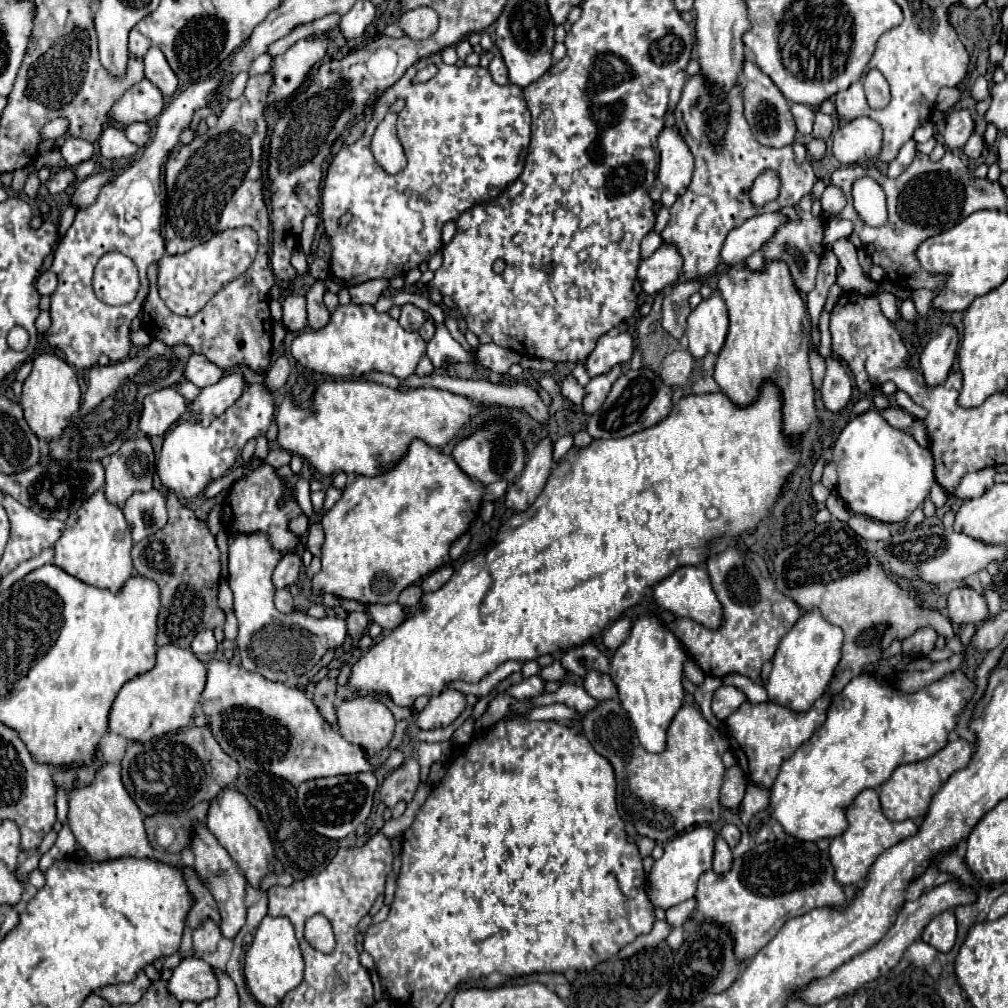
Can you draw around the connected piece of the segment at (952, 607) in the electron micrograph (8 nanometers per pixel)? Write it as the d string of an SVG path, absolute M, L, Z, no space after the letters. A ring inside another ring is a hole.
M957 586L949 592L949 618L955 624L981 624L987 620L985 596L969 586Z

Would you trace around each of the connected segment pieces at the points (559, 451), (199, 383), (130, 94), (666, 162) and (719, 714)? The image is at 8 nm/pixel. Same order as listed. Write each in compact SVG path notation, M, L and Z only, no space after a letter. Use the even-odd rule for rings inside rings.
M565 435L560 437L553 445L553 459L555 462L559 462L561 458L567 454L567 452L573 446L573 436Z
M191 354L185 364L185 378L193 382L197 388L215 384L217 380L221 380L221 376L223 376L223 370L217 368L213 362L209 362L201 354Z
M147 78L133 84L113 106L111 118L119 124L133 122L149 122L157 118L163 110L163 96L157 86L153 86Z
M675 126L661 130L657 146L661 154L657 182L663 184L661 202L669 208L689 186L693 174L693 154Z
M721 686L715 694L713 694L713 716L717 720L725 720L729 714L733 714L741 704L745 702L745 694L741 690L737 690L735 686Z

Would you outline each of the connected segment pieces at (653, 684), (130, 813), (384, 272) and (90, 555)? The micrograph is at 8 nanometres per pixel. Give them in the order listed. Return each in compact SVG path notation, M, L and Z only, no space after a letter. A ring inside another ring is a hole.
M639 616L631 628L629 638L625 640L625 644L613 654L613 662L611 662L611 680L617 686L619 692L619 702L623 706L623 710L629 714L637 738L641 742L641 746L647 752L663 752L667 748L667 728L671 724L671 720L675 718L677 710L683 704L683 696L685 690L681 686L683 680L683 662L685 662L685 650L681 646L681 642L673 636L673 632L669 632L665 628L663 622L659 622L657 618L647 618L647 616Z
M103 764L91 784L83 788L73 788L67 794L69 814L67 824L75 834L81 848L91 860L111 860L111 858L153 858L153 848L147 840L143 814L129 796L121 780L121 764Z
M433 54L429 58L423 58L419 60L413 68L409 68L409 72L393 86L385 92L385 96L381 96L373 108L373 114L371 114L371 120L367 122L367 132L365 136L351 146L343 146L341 152L333 158L333 162L329 164L327 168L327 176L325 176L325 182L323 182L323 192L321 192L321 220L323 220L323 226L325 226L325 234L331 236L331 242L333 242L333 260L331 260L331 274L335 274L337 278L341 278L341 282L345 286L353 286L353 284L361 284L365 280L373 280L373 278L393 278L393 276L403 276L407 274L411 268L417 268L421 262L429 260L433 254L439 252L441 248L441 228L445 222L449 220L455 220L461 216L461 212L469 210L473 204L477 202L487 202L487 200L493 200L495 196L499 196L501 188L505 188L507 184L511 184L523 170L523 164L525 164L525 156L527 156L527 146L529 146L529 126L531 126L531 116L529 116L529 110L525 106L525 100L523 100L523 90L515 84L505 84L505 86L499 86L493 82L493 78L489 76L489 72L481 66L475 66L475 68L469 68L469 66L447 66L443 64L441 56L439 54ZM429 64L435 64L437 66L437 74L427 80L427 82L415 82L415 74L421 70L421 68L427 68ZM395 98L403 98L405 100L405 108L399 112L399 118L397 118L397 136L403 144L403 150L405 150L405 156L407 156L407 166L405 170L401 170L399 174L387 174L383 172L383 168L379 166L379 162L373 158L373 152L371 152L371 138L373 138L373 132L377 128L377 124L385 118L389 106L395 102ZM345 212L351 212L353 218L349 222L347 228L341 228L339 226L339 218L345 214Z
M97 490L95 494L89 496L89 500L85 500L79 506L77 512L69 514L65 524L67 528L63 530L61 538L55 544L53 564L65 570L67 574L73 574L77 580L85 584L117 592L121 584L133 574L131 562L133 540L121 508L107 502L103 490Z

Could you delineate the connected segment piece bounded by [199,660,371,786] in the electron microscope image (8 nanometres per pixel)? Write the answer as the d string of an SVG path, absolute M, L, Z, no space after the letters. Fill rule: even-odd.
M229 660L207 662L207 684L201 694L207 726L225 754L247 770L275 774L293 786L327 776L357 774L371 770L365 752L331 728L303 690L283 682L271 682Z

